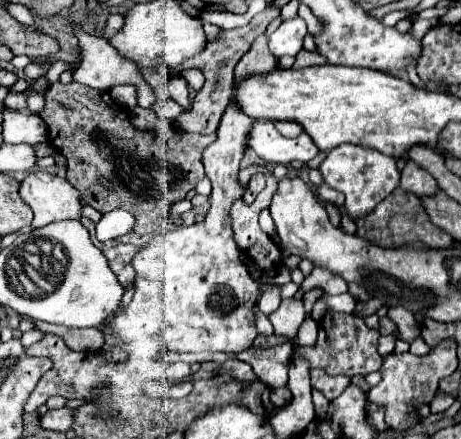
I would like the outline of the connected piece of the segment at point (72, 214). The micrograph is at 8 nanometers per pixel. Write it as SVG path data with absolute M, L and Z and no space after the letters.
M40 169L28 173L20 185L20 197L34 211L34 229L50 225L52 221L82 219L82 201L78 189L54 173Z

